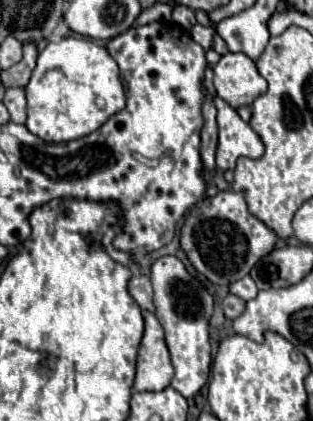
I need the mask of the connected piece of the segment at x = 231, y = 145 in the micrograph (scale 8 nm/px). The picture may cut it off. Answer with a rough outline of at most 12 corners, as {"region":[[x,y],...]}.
{"region":[[213,67],[205,85],[217,105],[217,167],[233,169],[239,157],[265,151],[255,131],[213,91]]}

